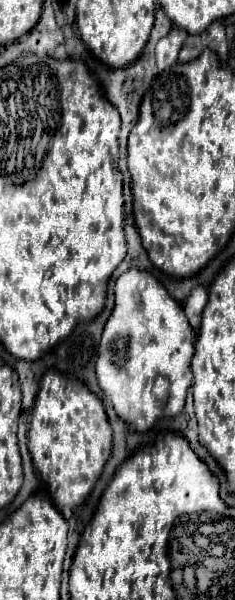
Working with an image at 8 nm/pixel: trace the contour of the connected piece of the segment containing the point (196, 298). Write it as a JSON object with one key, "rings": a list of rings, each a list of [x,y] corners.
{"rings":[[[195,286],[191,296],[187,298],[187,302],[183,304],[183,310],[187,314],[187,320],[191,324],[191,328],[197,332],[199,326],[201,326],[201,314],[203,314],[203,308],[207,304],[207,290],[203,286]]]}

